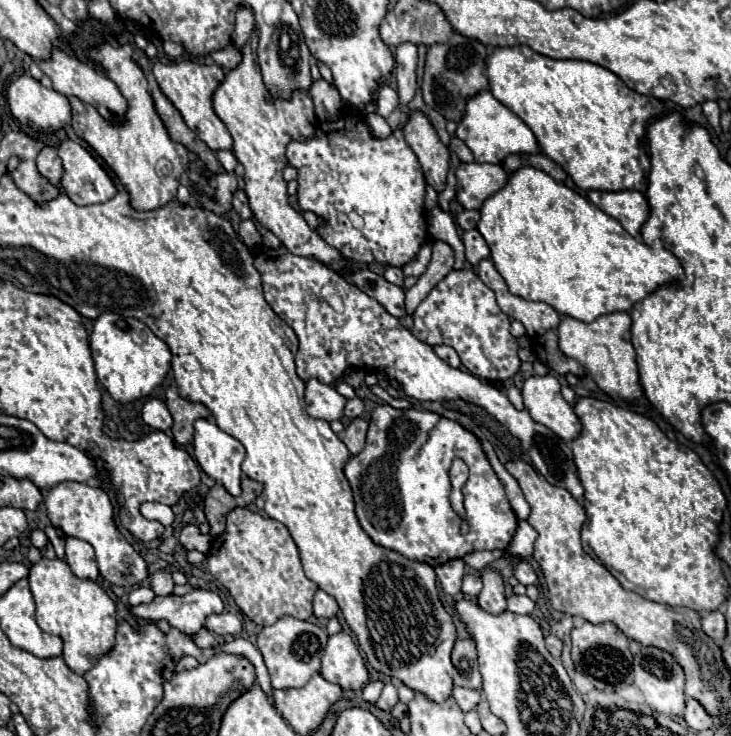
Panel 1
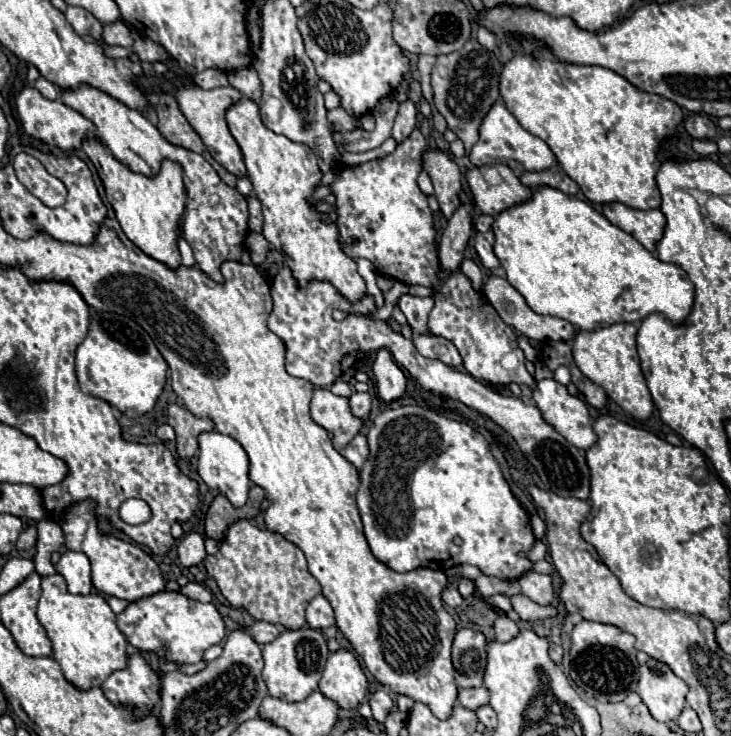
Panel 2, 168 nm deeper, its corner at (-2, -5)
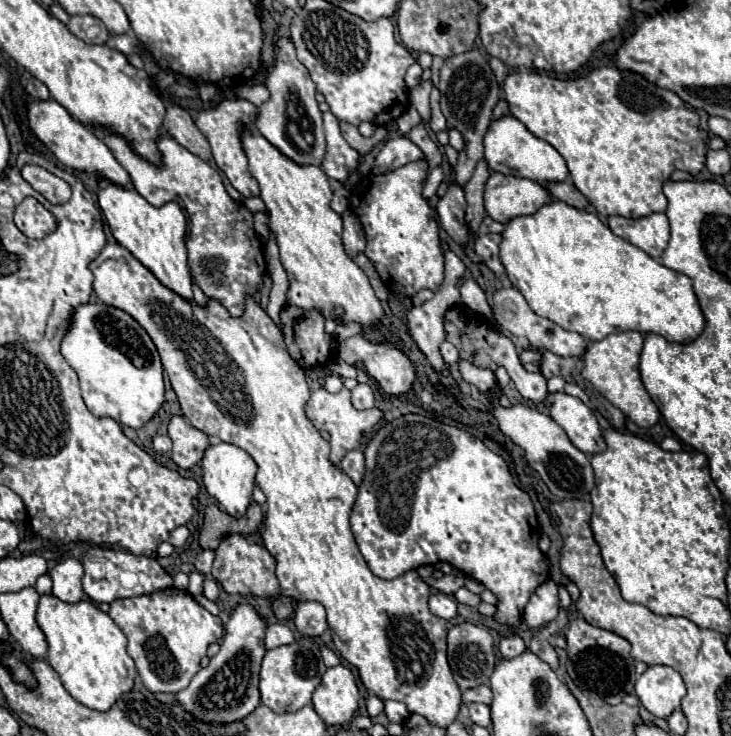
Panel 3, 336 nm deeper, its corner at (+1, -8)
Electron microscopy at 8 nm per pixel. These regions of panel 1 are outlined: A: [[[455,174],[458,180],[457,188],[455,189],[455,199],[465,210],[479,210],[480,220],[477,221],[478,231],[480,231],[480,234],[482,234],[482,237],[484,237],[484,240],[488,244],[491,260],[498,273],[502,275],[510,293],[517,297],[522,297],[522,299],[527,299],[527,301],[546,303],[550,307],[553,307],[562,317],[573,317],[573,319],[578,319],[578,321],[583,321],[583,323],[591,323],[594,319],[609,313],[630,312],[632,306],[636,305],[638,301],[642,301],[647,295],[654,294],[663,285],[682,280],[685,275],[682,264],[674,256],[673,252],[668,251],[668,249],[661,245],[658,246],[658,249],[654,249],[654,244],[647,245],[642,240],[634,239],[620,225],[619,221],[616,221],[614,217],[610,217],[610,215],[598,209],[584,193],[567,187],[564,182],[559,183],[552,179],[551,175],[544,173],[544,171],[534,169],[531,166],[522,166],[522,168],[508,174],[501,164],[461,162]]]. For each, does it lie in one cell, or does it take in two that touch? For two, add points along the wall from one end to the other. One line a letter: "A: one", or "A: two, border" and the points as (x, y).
A: two, border (509, 174), (504, 185), (493, 193), (480, 206), (479, 210)

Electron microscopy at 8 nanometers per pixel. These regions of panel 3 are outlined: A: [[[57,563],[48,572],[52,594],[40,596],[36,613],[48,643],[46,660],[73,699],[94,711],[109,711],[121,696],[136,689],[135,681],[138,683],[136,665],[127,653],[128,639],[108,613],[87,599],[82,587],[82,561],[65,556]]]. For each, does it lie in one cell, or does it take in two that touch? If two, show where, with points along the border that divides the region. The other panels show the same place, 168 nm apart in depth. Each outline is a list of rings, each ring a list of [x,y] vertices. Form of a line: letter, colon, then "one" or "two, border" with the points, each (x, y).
A: two, border (51, 594), (65, 602), (74, 603), (78, 600), (86, 599)

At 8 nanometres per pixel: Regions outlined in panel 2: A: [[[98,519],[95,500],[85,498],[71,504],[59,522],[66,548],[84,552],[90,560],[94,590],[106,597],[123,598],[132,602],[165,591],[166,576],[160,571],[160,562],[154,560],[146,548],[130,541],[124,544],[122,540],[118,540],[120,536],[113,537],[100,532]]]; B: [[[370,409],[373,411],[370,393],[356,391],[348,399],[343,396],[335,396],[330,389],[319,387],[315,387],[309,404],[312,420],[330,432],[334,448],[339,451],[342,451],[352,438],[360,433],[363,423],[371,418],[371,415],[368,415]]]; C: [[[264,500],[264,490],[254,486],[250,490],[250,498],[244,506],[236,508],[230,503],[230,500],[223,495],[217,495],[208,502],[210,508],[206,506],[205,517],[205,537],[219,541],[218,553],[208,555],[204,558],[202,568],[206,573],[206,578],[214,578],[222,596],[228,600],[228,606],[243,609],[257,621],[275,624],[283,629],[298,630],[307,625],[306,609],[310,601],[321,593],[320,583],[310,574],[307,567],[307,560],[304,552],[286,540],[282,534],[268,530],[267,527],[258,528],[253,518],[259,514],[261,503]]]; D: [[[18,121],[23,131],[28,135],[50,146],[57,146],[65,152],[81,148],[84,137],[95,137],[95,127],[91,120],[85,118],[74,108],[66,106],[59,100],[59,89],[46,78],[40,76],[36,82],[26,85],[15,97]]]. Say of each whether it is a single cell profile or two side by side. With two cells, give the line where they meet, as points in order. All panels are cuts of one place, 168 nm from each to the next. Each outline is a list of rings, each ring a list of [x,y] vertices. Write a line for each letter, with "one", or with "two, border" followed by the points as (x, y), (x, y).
A: one
B: two, border (349, 399), (349, 410), (363, 422)
C: two, border (252, 519), (243, 517), (234, 521), (221, 541)
D: two, border (33, 84), (44, 96), (49, 99), (58, 99)

